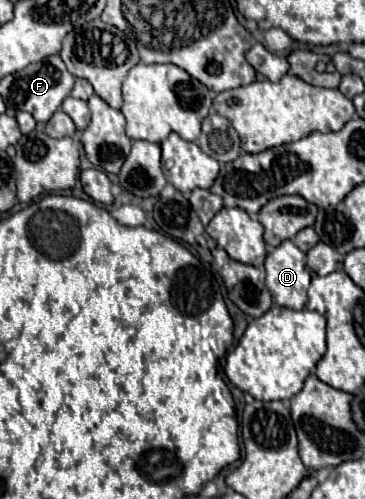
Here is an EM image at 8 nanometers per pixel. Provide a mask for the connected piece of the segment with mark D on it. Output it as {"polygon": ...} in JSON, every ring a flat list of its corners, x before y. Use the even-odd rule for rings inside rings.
{"polygon":[[283,241,267,255,265,269,267,289,273,299,287,309,301,311,307,305,307,289,311,283,307,255,293,241]]}

